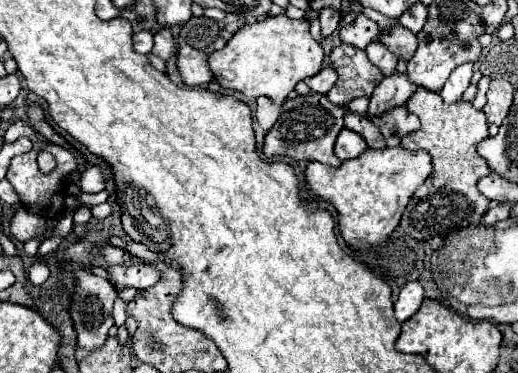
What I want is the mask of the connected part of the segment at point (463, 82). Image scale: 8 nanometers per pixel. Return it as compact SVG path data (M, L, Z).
M462 64L450 74L444 88L440 90L440 96L442 96L442 100L446 104L454 104L454 102L458 102L462 98L464 90L470 86L472 72L474 72L474 64Z

